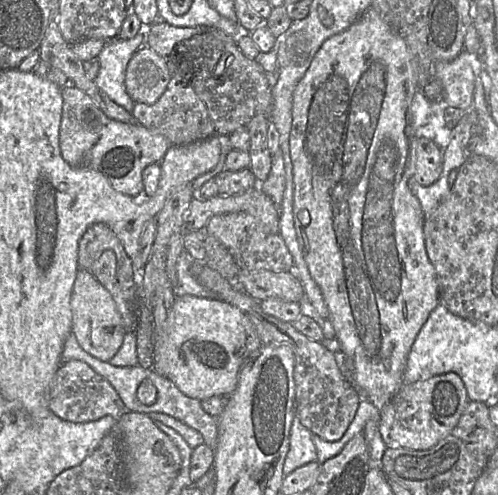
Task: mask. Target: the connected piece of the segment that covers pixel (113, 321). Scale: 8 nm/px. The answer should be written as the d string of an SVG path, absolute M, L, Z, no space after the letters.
M79 269L74 281L70 305L71 332L80 347L91 356L109 362L120 349L126 333L111 294L90 271Z

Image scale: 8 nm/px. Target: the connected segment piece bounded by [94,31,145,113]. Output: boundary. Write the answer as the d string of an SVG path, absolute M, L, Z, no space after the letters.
M144 31L128 40L115 37L106 41L97 56L100 68L94 82L111 100L131 113L134 102L125 89L125 72L132 55L145 45Z

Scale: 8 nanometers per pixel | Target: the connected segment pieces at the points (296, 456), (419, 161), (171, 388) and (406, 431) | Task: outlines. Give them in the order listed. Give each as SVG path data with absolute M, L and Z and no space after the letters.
M294 414L290 435L289 449L282 468L283 476L308 463L316 462L317 453L312 440L312 433L305 428Z
M411 137L415 152L413 178L422 186L430 186L438 180L443 170L443 150L424 137Z
M151 378L157 390L156 400L148 405L148 413L158 412L172 416L197 430L205 445L213 450L218 439L217 418L205 412L201 401L181 392L168 378Z
M453 372L404 383L379 409L377 427L386 447L427 450L457 425L469 399L461 378Z

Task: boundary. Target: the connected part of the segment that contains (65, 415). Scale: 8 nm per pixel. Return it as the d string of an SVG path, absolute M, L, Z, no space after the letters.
M80 360L60 365L51 382L49 409L61 419L76 423L94 421L107 415L118 420L126 410L111 384Z

